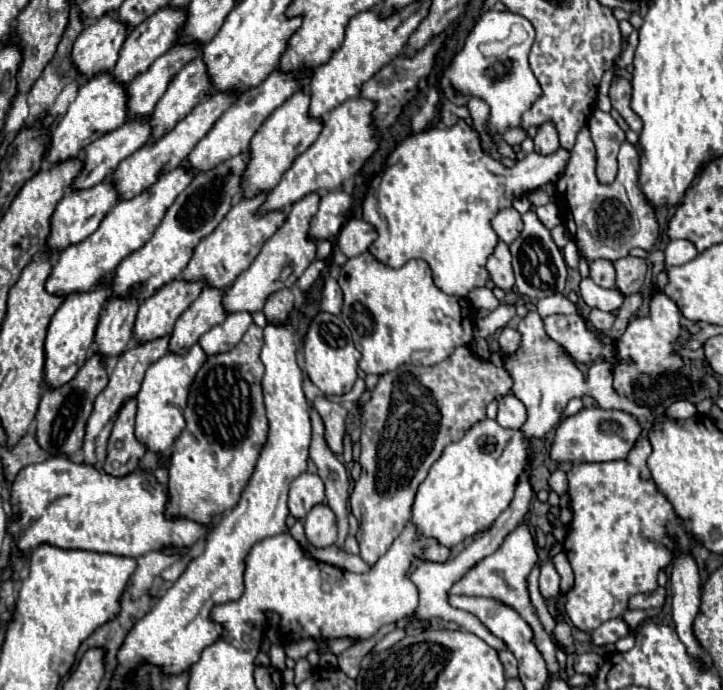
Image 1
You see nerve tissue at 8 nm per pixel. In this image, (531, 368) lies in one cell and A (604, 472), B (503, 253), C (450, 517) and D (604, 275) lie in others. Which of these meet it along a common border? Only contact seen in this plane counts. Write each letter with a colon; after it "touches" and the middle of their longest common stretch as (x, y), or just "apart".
A: apart
B: apart
C: touches (523, 437)
D: apart

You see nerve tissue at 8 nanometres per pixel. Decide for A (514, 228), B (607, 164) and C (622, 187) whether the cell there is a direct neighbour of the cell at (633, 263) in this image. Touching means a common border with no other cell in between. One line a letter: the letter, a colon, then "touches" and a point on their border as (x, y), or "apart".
A: apart
B: apart
C: touches (621, 258)

